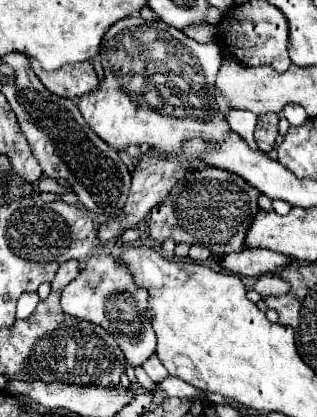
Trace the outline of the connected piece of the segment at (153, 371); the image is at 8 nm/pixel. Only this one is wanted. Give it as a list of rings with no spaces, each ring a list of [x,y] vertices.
[[[152,355],[150,361],[146,361],[142,367],[144,367],[144,371],[148,373],[148,377],[150,377],[154,383],[160,383],[162,379],[168,377],[168,371],[164,369],[164,365],[160,363],[160,359],[158,359],[156,355]]]

